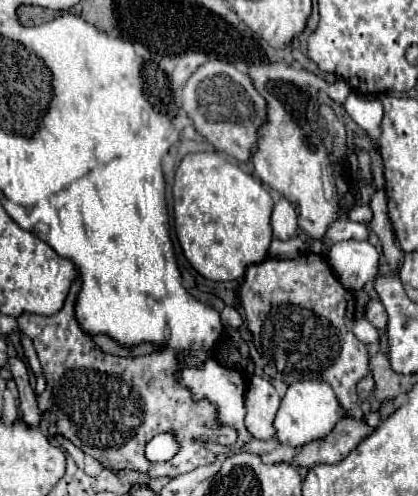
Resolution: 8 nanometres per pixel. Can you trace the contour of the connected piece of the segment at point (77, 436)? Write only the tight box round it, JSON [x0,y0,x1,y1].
[17,281,237,477]

